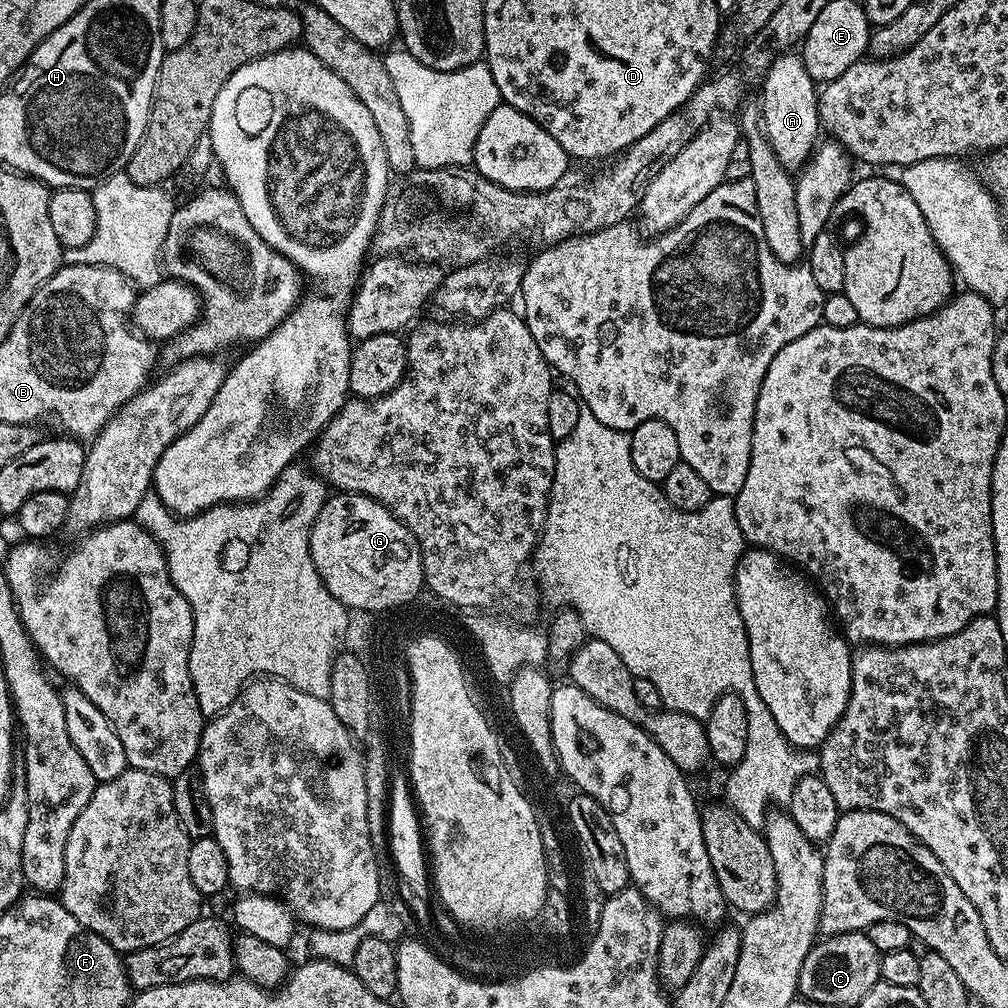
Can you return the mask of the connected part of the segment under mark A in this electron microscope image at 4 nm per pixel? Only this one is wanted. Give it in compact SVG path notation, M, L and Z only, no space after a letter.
M792 50L777 55L768 65L767 72L763 73L762 80L764 89L760 92L758 103L766 138L774 148L778 162L784 168L800 170L816 151L817 143L822 136L817 81L810 78L803 55Z

